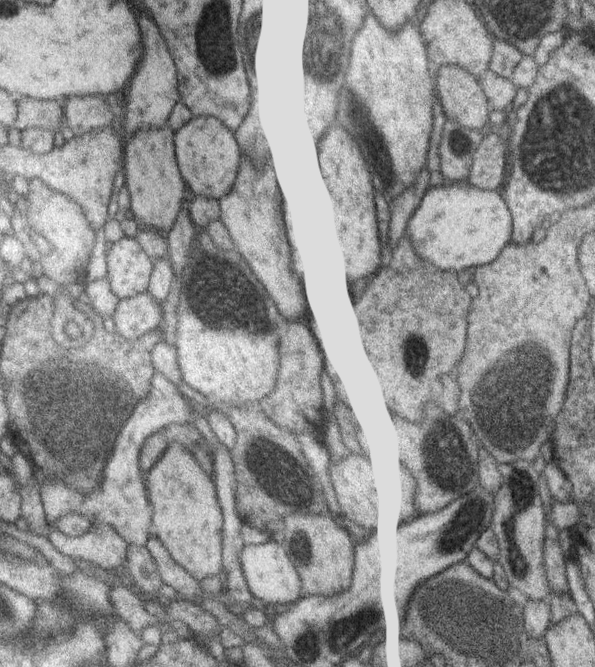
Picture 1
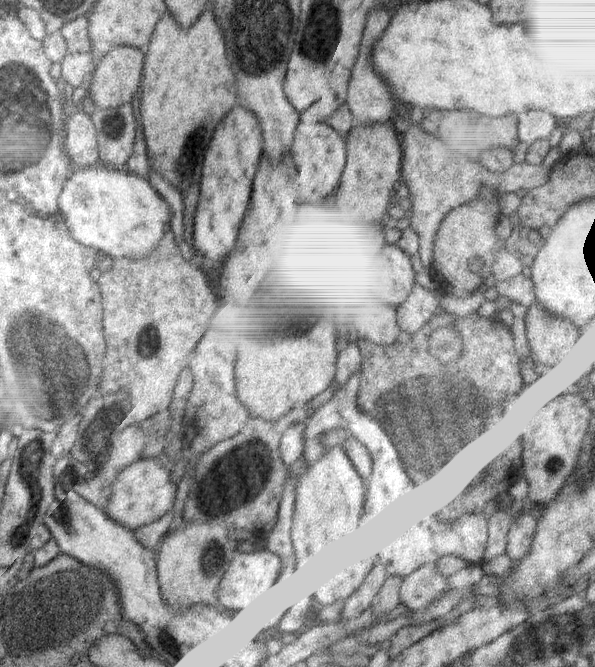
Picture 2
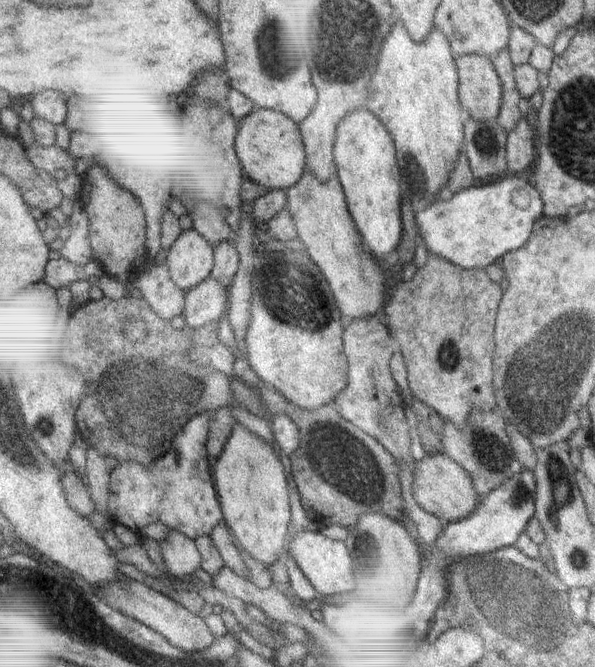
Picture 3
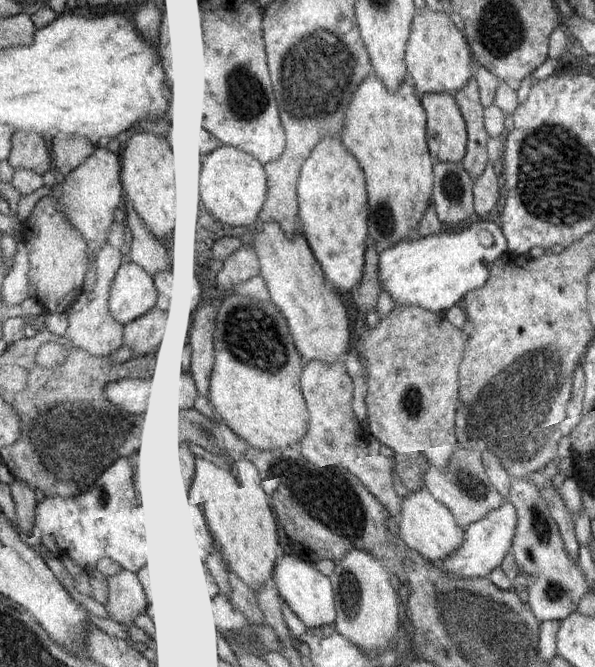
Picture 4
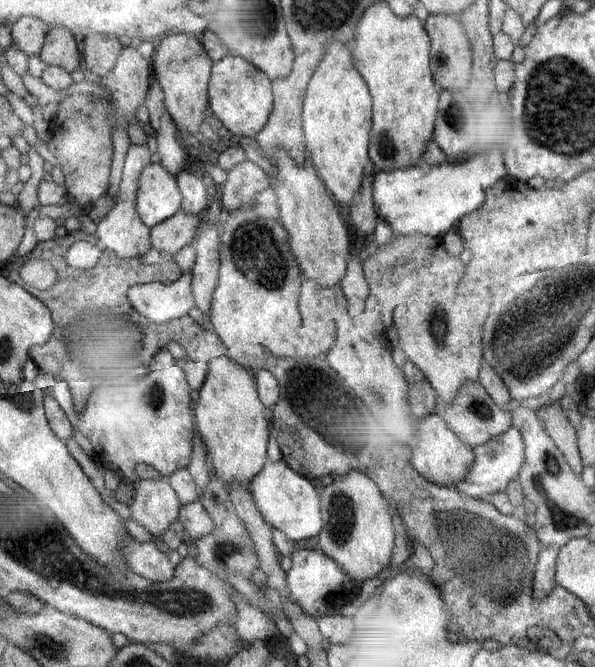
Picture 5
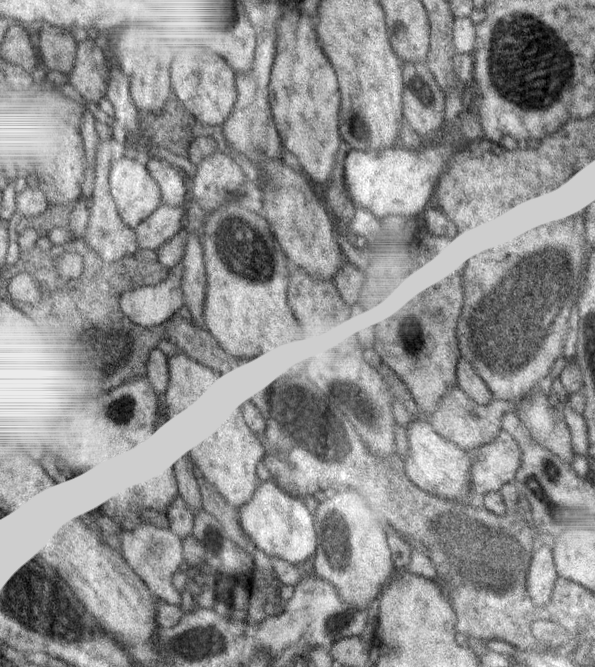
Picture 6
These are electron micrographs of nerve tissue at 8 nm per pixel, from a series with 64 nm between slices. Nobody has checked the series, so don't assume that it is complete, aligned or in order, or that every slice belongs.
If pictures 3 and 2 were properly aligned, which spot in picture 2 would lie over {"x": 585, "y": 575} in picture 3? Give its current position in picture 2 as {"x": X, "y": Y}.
{"x": 1, "y": 558}

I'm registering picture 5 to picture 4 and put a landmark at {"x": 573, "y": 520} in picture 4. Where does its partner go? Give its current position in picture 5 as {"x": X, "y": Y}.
{"x": 577, "y": 449}

